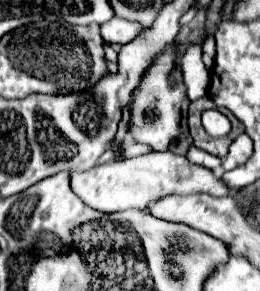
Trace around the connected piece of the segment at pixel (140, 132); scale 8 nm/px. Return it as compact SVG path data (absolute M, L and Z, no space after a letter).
M175 44L165 48L161 54L155 56L151 66L145 70L139 86L135 88L131 102L129 102L129 132L135 142L149 146L153 152L165 152L175 138L179 138L185 132L183 116L189 106L189 98L185 94L183 82L171 82L171 70L175 68L179 50Z

